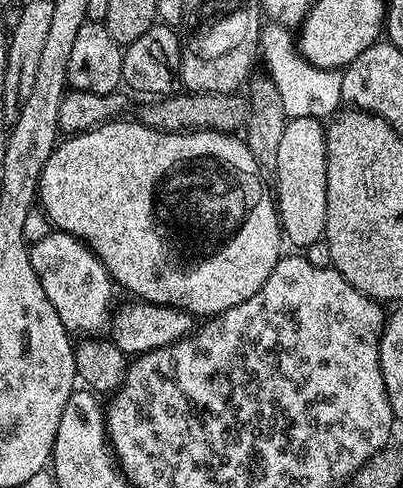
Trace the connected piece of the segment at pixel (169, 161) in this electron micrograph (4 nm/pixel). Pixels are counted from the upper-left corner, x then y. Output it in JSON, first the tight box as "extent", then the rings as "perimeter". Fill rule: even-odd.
{"extent":[42,118,282,318],"perimeter":[[[117,118],[110,120],[106,124],[99,124],[96,128],[92,128],[89,132],[82,132],[78,136],[68,136],[61,139],[57,143],[53,153],[50,154],[47,167],[51,169],[43,177],[42,180],[42,205],[43,211],[46,213],[49,220],[59,231],[69,232],[72,236],[76,236],[80,240],[83,240],[85,244],[91,248],[92,253],[96,255],[106,266],[106,270],[111,274],[113,281],[117,285],[120,284],[128,292],[133,292],[133,297],[139,298],[141,301],[149,304],[165,304],[171,308],[177,308],[183,312],[188,312],[194,318],[211,318],[219,314],[219,312],[225,312],[230,310],[234,306],[238,306],[242,302],[246,302],[246,298],[250,298],[253,294],[258,294],[258,290],[262,290],[262,282],[266,282],[266,278],[270,278],[270,270],[274,270],[274,266],[280,261],[282,255],[282,233],[279,214],[277,212],[276,201],[270,188],[263,184],[262,178],[259,177],[258,162],[254,158],[254,154],[250,154],[247,143],[243,139],[239,140],[239,135],[230,132],[214,132],[211,130],[189,130],[187,132],[161,132],[159,128],[150,128],[147,124],[137,122],[135,119],[124,120],[125,118]]]}

